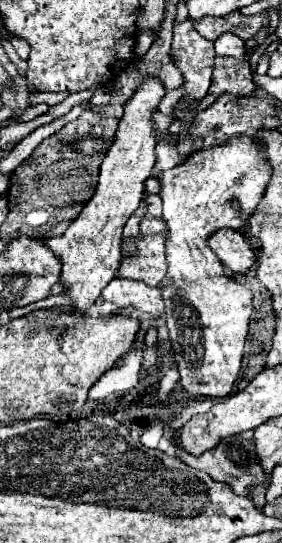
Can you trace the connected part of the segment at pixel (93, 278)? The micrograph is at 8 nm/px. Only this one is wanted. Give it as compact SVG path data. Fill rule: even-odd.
M146 78L136 94L126 102L124 116L118 122L118 132L114 138L116 142L104 156L104 162L100 166L94 196L84 206L84 210L80 210L80 214L70 222L68 230L62 236L46 240L46 246L62 260L62 294L72 300L70 306L80 314L84 314L96 302L102 288L118 276L122 262L122 228L138 208L144 194L144 182L150 178L150 170L156 162L156 130L152 126L152 114L158 110L158 102L164 94L164 86L158 78Z

